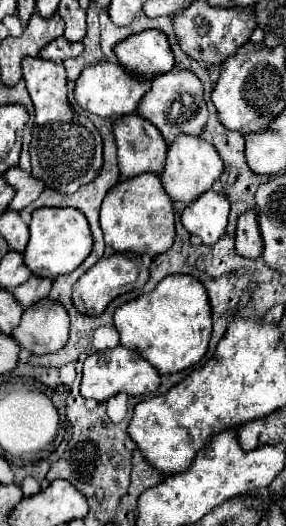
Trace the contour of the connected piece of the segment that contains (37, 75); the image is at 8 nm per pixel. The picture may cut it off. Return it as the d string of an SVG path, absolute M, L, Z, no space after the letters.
M63 36L49 42L41 56L45 58L25 58L23 60L23 78L27 82L29 96L35 104L35 124L33 124L33 140L31 140L31 174L45 182L47 188L55 188L65 194L77 192L77 188L89 184L103 164L103 146L101 146L101 134L93 126L91 120L81 118L67 100L67 78L63 62L67 58L79 56L83 52L81 42L69 42Z

